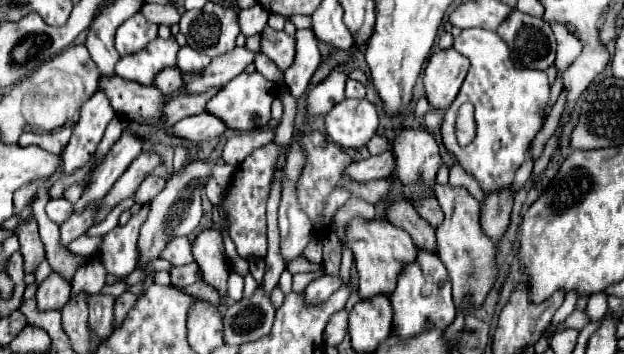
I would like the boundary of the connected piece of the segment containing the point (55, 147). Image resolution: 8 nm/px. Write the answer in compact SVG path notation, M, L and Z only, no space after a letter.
M64 127L60 131L50 131L50 133L24 133L24 135L20 135L18 143L22 147L38 145L50 153L60 153L64 149L64 145L68 143L70 135L72 135L70 127Z

